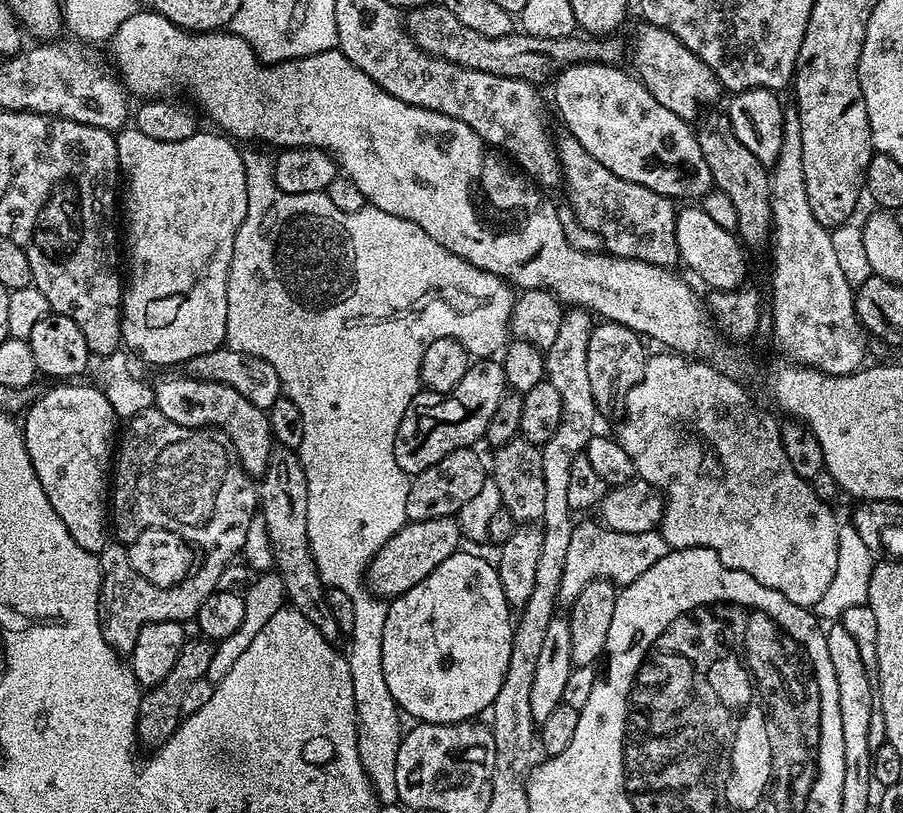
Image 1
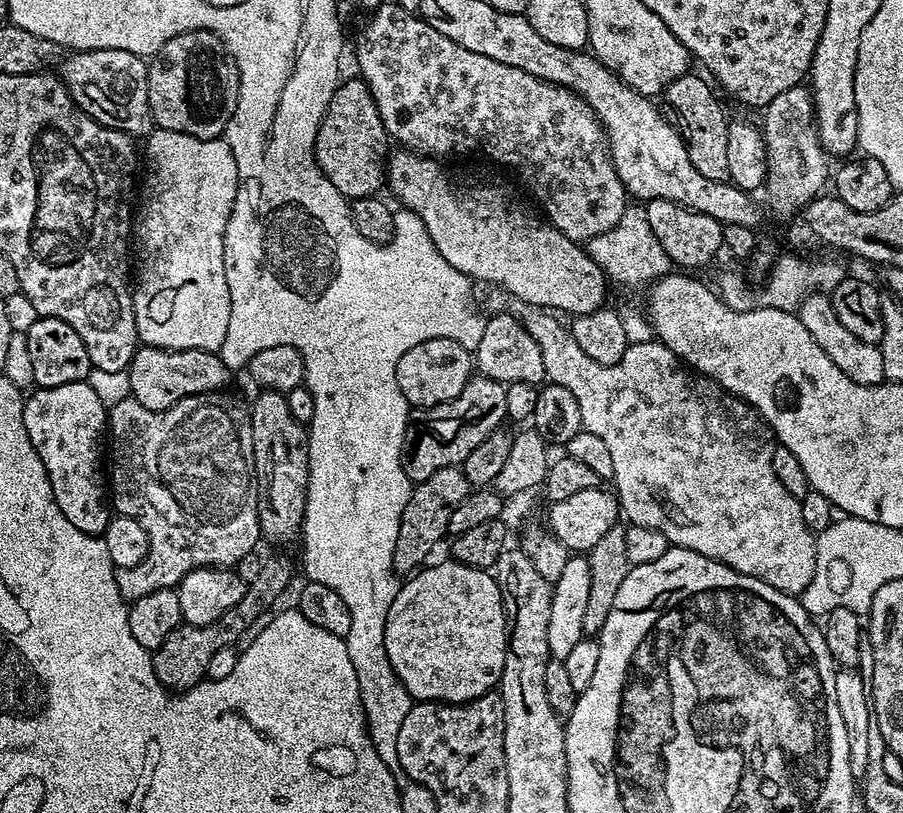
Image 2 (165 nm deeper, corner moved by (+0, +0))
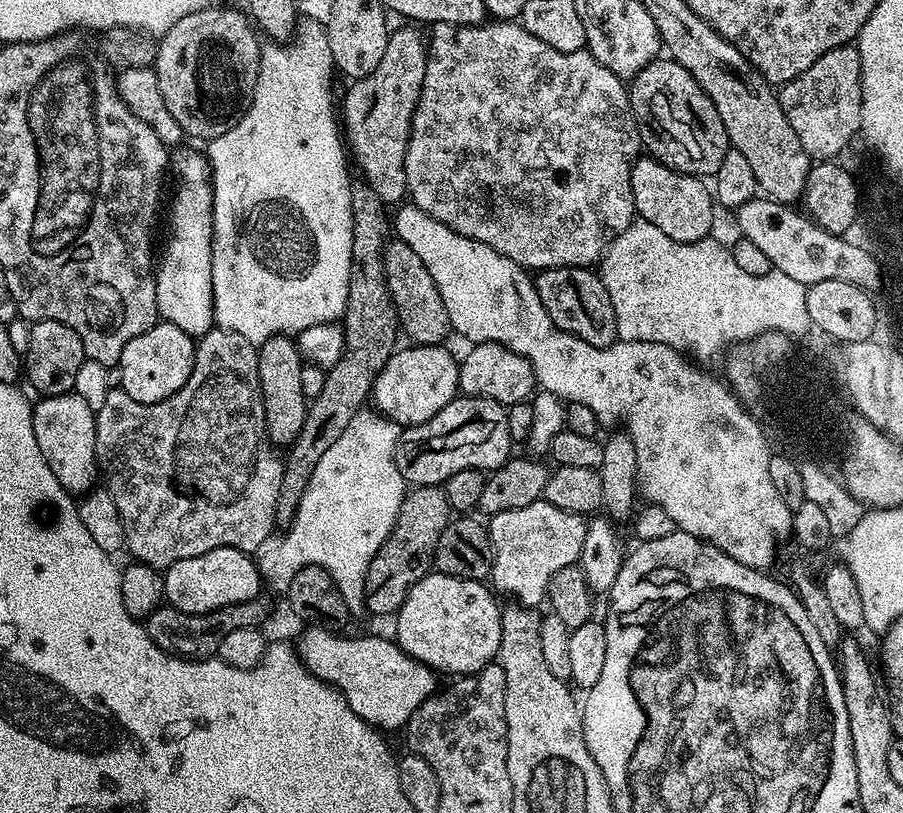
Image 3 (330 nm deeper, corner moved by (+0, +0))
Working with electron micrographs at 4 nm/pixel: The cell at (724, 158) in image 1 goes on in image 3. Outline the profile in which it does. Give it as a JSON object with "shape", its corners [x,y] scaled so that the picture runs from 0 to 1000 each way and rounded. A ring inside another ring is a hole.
{"shape":[[[728,71],[699,95],[694,109],[695,132],[702,140],[712,186],[748,212],[792,218],[808,181],[804,155],[800,155],[800,145],[795,145],[791,125],[786,125],[765,91],[749,74]]]}

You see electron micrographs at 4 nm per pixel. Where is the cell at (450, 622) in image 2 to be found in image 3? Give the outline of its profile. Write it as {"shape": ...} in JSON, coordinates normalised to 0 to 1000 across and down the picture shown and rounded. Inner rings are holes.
{"shape":[[[482,701],[475,702],[473,708],[467,710],[453,726],[443,752],[437,754],[439,779],[436,779],[436,786],[443,793],[444,800],[484,829],[497,827],[497,833],[501,834],[520,831],[524,827],[534,824],[538,818],[546,815],[554,800],[556,748],[553,742],[549,744],[548,736],[550,737],[546,724],[539,717],[503,711]]]}

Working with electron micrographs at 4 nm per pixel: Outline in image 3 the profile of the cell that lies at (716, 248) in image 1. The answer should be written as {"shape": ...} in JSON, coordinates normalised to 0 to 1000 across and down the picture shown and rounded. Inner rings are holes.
{"shape":[[[709,194],[700,205],[698,229],[705,267],[724,273],[724,278],[729,278],[733,288],[746,293],[746,298],[763,300],[783,295],[790,289],[788,269],[794,257],[791,255],[790,237],[776,218],[748,212],[721,194]]]}

